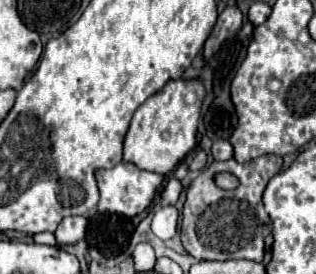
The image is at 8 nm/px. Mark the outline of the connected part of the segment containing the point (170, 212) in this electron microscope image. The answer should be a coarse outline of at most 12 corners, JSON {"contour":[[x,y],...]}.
{"contour":[[154,207],[152,231],[162,241],[178,231],[176,207]]}

